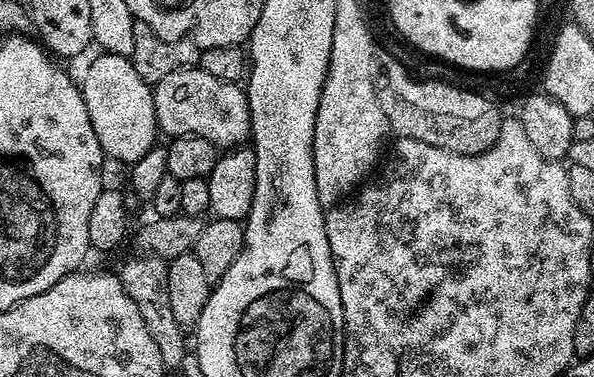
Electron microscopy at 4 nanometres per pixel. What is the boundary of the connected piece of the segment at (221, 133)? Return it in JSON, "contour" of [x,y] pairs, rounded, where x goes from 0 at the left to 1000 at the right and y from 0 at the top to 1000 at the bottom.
{"contour":[[[333,180],[300,186],[278,202],[258,233],[258,276],[261,279],[261,329],[269,347],[281,353],[283,369],[305,361],[338,361],[370,393],[407,387],[423,361],[423,300],[416,273],[416,244],[407,225],[365,212],[352,202],[352,191]]]}

